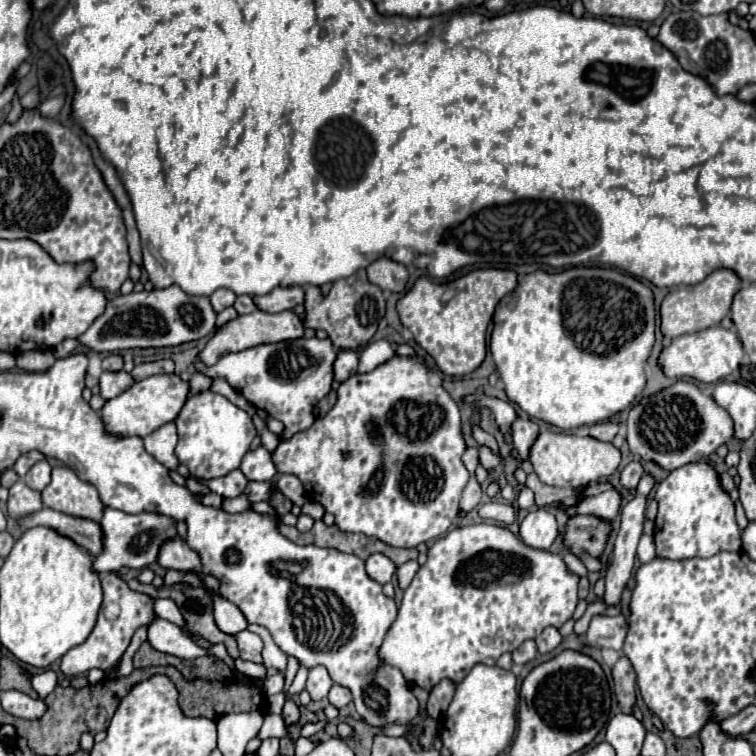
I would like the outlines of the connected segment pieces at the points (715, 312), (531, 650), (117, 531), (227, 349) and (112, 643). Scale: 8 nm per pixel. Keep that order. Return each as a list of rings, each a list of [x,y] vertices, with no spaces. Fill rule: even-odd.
[[[716,269],[698,285],[680,287],[680,289],[670,291],[664,297],[662,307],[660,307],[660,315],[662,315],[660,331],[664,339],[674,339],[684,333],[696,333],[696,331],[720,325],[720,321],[730,313],[732,299],[740,287],[742,287],[742,281],[732,269]]]
[[[532,639],[524,641],[524,643],[512,653],[512,657],[514,657],[514,663],[528,663],[528,661],[532,661],[532,659],[536,657],[536,643],[534,643]]]
[[[110,507],[104,509],[100,527],[102,527],[102,551],[100,555],[92,557],[94,573],[118,571],[120,567],[144,569],[150,563],[156,563],[156,547],[160,547],[160,543],[164,543],[168,535],[176,537],[176,523],[172,523],[170,519],[164,519],[162,515],[152,515],[152,513],[130,515],[118,509],[110,509]]]
[[[252,311],[248,315],[240,315],[234,321],[226,323],[218,333],[212,335],[212,339],[206,343],[204,351],[200,351],[198,359],[212,365],[216,363],[222,355],[234,353],[234,351],[244,351],[248,347],[256,347],[260,343],[278,343],[278,341],[290,341],[290,339],[300,339],[304,337],[304,323],[294,311],[282,311],[282,313],[264,313],[264,311]]]
[[[108,573],[102,577],[102,591],[104,591],[104,601],[102,601],[102,609],[98,613],[98,621],[94,631],[90,633],[90,637],[70,649],[64,657],[62,657],[62,665],[92,665],[98,669],[112,669],[116,667],[116,663],[120,661],[120,657],[124,655],[134,631],[142,625],[150,625],[154,621],[154,613],[152,613],[152,605],[154,599],[142,593],[132,591],[124,579],[120,579],[116,573]]]

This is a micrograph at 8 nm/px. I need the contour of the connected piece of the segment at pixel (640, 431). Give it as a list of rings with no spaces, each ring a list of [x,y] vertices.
[[[678,381],[672,387],[662,389],[636,407],[630,409],[626,421],[626,439],[634,455],[656,461],[666,471],[682,467],[694,461],[706,461],[720,445],[734,437],[734,423],[730,415],[714,403],[710,395],[704,395],[694,383]]]

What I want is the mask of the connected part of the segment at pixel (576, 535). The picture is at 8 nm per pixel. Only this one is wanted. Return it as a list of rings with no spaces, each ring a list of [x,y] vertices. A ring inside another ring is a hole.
[[[576,515],[566,525],[566,545],[568,551],[580,557],[580,551],[588,551],[592,557],[598,557],[606,545],[610,525],[598,517]]]

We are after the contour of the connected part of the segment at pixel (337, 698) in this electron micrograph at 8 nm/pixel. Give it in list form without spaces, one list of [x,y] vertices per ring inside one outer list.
[[[334,685],[328,693],[328,701],[330,705],[334,705],[336,709],[342,709],[344,705],[348,705],[352,701],[352,693],[346,689],[346,687],[340,687],[340,685]]]

